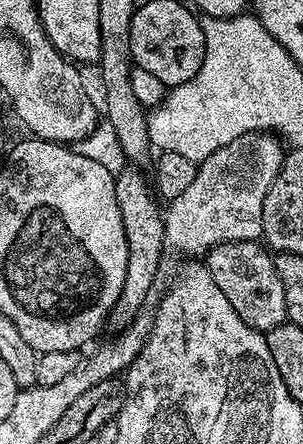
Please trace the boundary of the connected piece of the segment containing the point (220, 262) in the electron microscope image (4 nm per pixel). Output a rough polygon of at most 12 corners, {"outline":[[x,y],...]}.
{"outline":[[261,243],[218,244],[204,263],[248,325],[287,321],[284,286]]}

